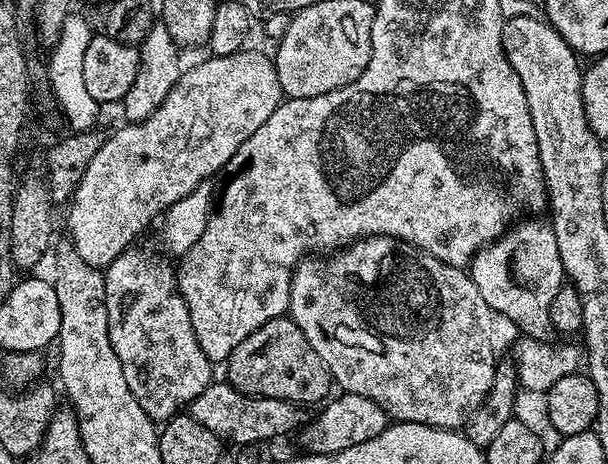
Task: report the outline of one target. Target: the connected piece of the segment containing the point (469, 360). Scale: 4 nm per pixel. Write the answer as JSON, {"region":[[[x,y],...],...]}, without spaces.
{"region":[[[366,236],[363,240],[356,240],[323,258],[316,258],[320,260],[312,259],[301,260],[292,274],[288,312],[291,320],[302,330],[302,334],[306,334],[306,342],[310,342],[310,346],[314,346],[318,358],[322,358],[322,362],[326,362],[333,381],[343,391],[362,394],[362,398],[370,398],[374,402],[378,402],[393,421],[429,424],[435,428],[463,429],[471,418],[472,412],[484,405],[484,400],[494,382],[498,363],[496,348],[492,345],[492,335],[496,332],[498,320],[491,306],[486,302],[486,298],[482,298],[478,286],[474,286],[471,275],[465,269],[450,266],[446,262],[434,258],[434,254],[424,252],[418,246],[405,240],[399,240],[396,236]]]}

